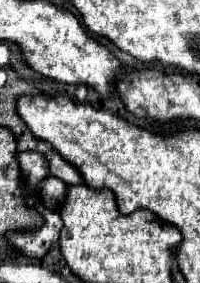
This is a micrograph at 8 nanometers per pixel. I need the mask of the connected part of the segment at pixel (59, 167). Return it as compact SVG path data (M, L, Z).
M48 151L46 157L48 157L48 161L50 161L50 173L52 173L54 177L62 179L62 181L68 183L68 185L82 185L82 183L84 183L82 175L78 175L78 169L76 169L74 165L66 163L66 159L62 159L56 151Z

